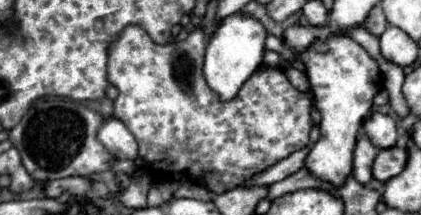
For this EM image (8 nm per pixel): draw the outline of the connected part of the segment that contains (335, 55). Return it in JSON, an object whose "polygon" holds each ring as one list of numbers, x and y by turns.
{"polygon":[[332,35,324,41,314,41,308,49,304,49,300,53,300,59,306,67,306,77,310,81,310,87,316,95,316,103,318,103,318,111,322,115,320,121,320,139,318,143,312,147,312,151,306,157,306,167,320,179,330,181,334,185,342,185,346,181,346,177,352,173,352,149,356,145,356,137,362,125,362,119,370,113,372,109,372,99,378,93,378,89,382,87,382,77,378,79,378,75,382,75,378,71,378,63,366,53,364,47,360,47,356,41,352,41,348,35]]}

